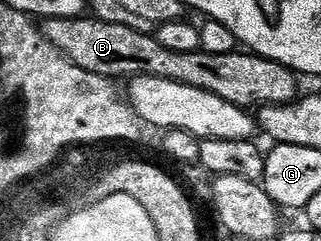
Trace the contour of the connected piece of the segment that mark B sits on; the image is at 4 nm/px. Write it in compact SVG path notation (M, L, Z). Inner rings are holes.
M93 16L81 18L47 18L44 22L46 39L61 52L66 59L81 70L98 74L101 78L115 80L123 78L141 78L152 76L160 80L172 80L212 92L228 104L243 108L261 108L264 106L287 106L299 97L299 75L259 54L235 52L224 56L196 52L172 52L164 48L154 34L145 34L136 28L124 28L124 24L108 24Z

